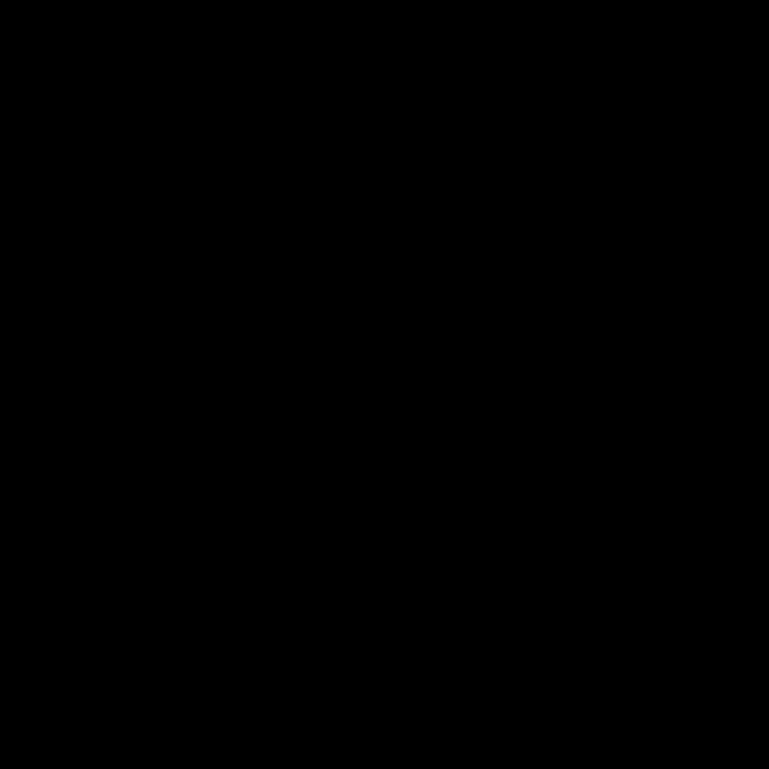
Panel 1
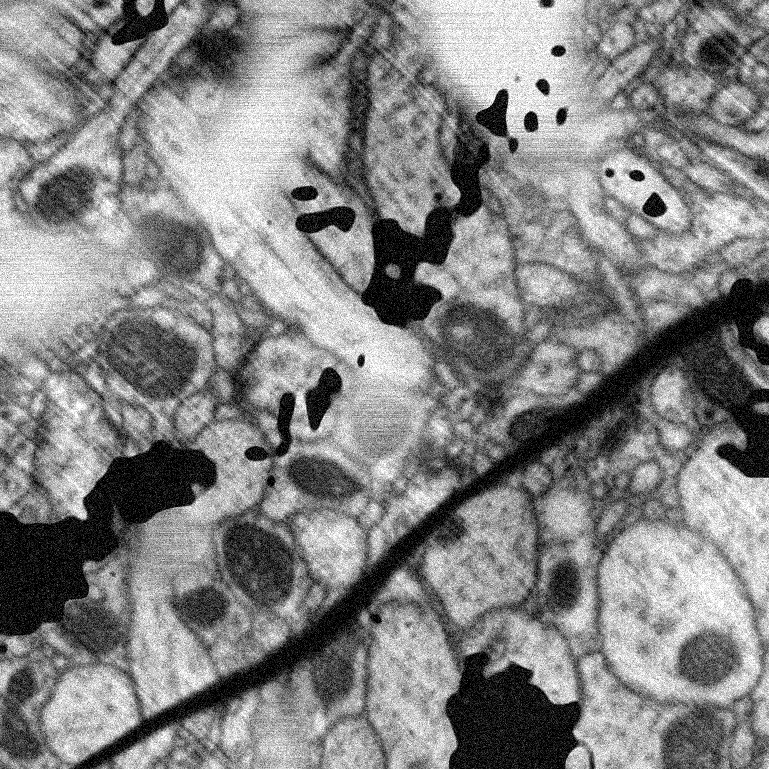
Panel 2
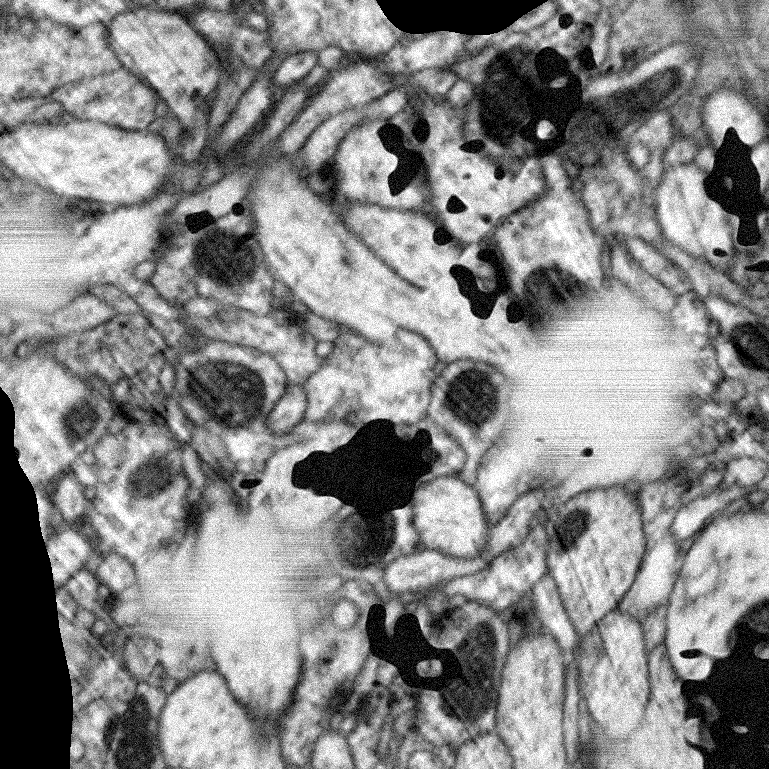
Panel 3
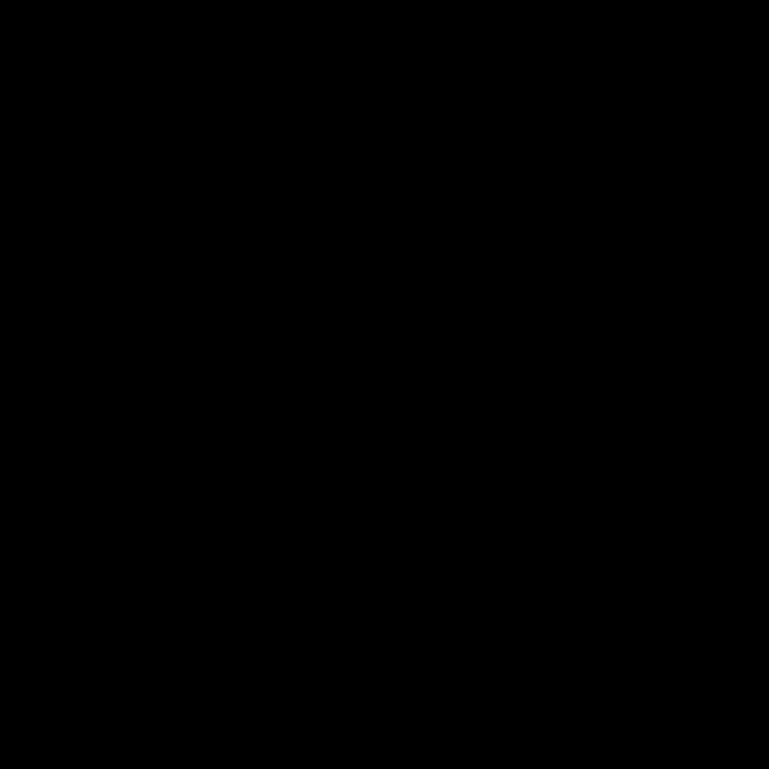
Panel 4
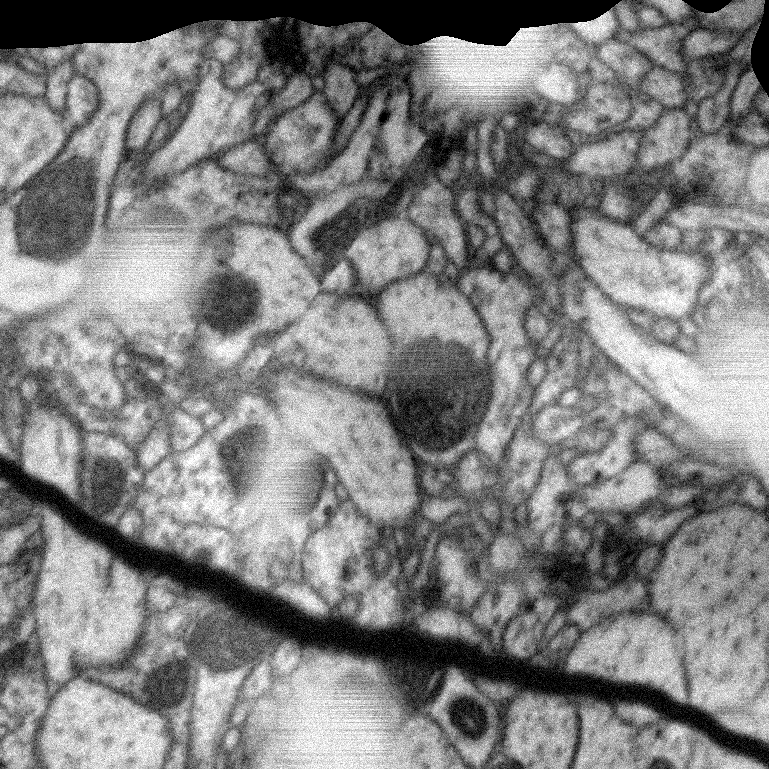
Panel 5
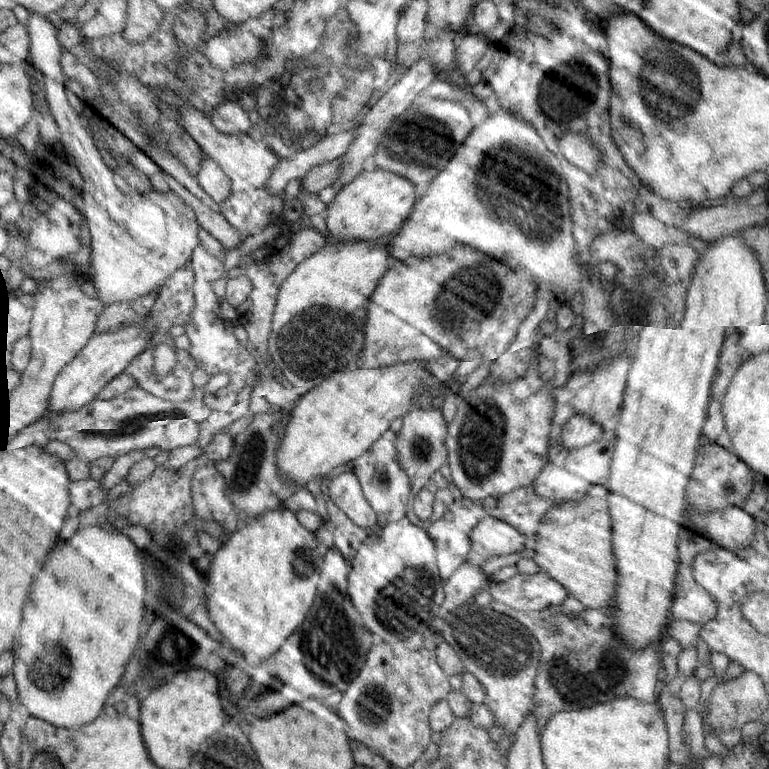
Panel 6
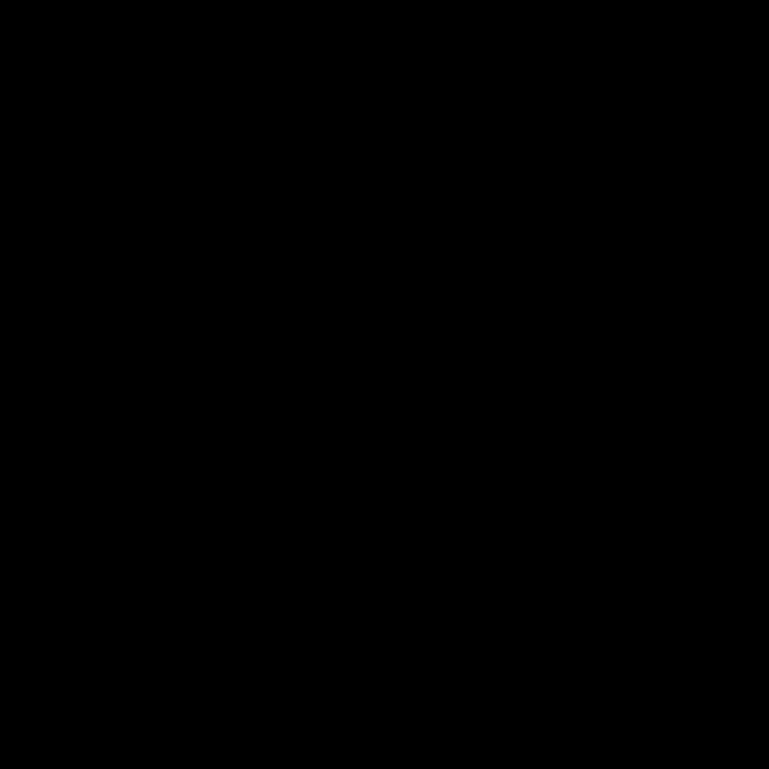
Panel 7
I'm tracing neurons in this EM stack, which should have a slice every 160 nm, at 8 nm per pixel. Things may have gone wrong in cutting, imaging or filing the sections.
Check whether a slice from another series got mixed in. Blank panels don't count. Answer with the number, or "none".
none

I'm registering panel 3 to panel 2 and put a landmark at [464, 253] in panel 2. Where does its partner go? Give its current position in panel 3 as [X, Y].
[546, 218]

